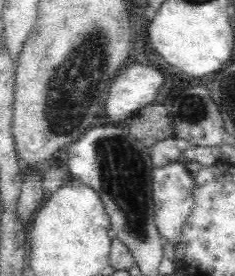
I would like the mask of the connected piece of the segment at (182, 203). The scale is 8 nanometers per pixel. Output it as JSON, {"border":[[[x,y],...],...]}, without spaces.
{"border":[[[171,162],[163,168],[153,168],[153,191],[155,201],[155,222],[159,227],[161,236],[177,245],[182,235],[184,222],[191,214],[194,203],[194,179],[191,172],[185,167],[184,162]]]}

